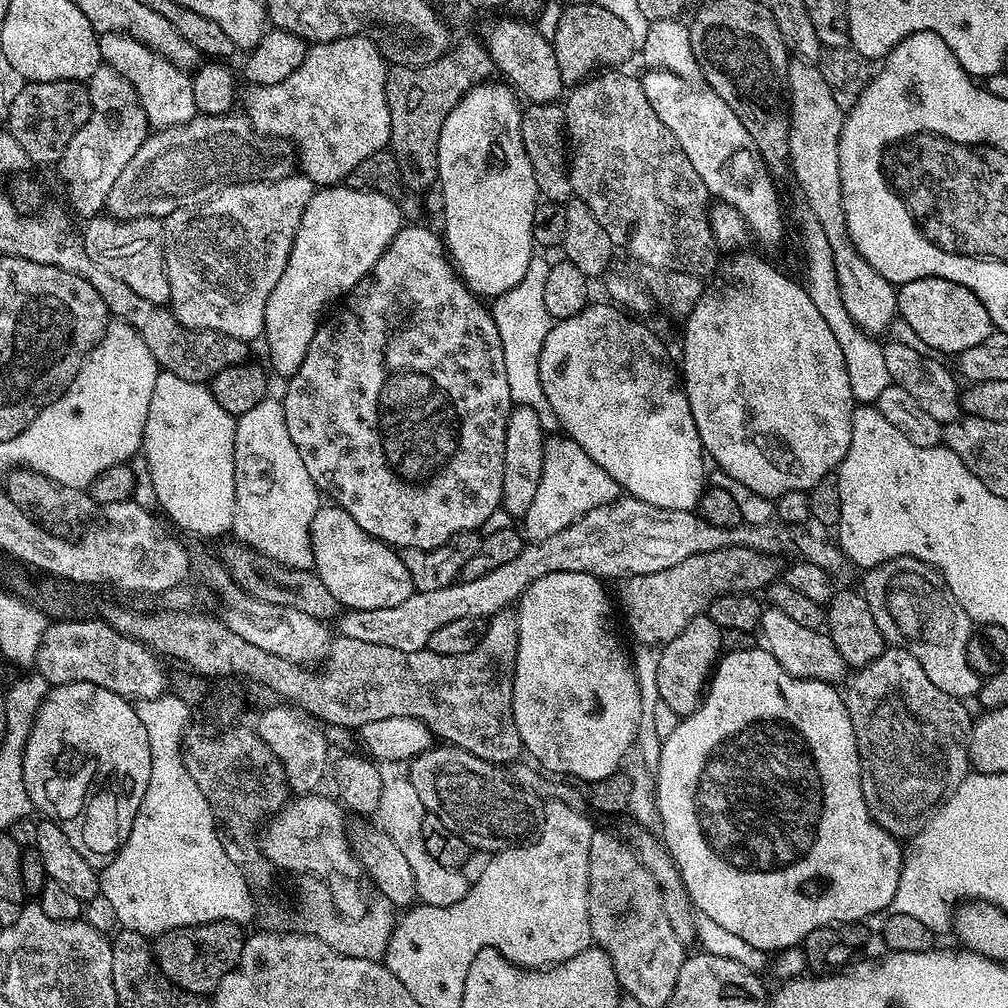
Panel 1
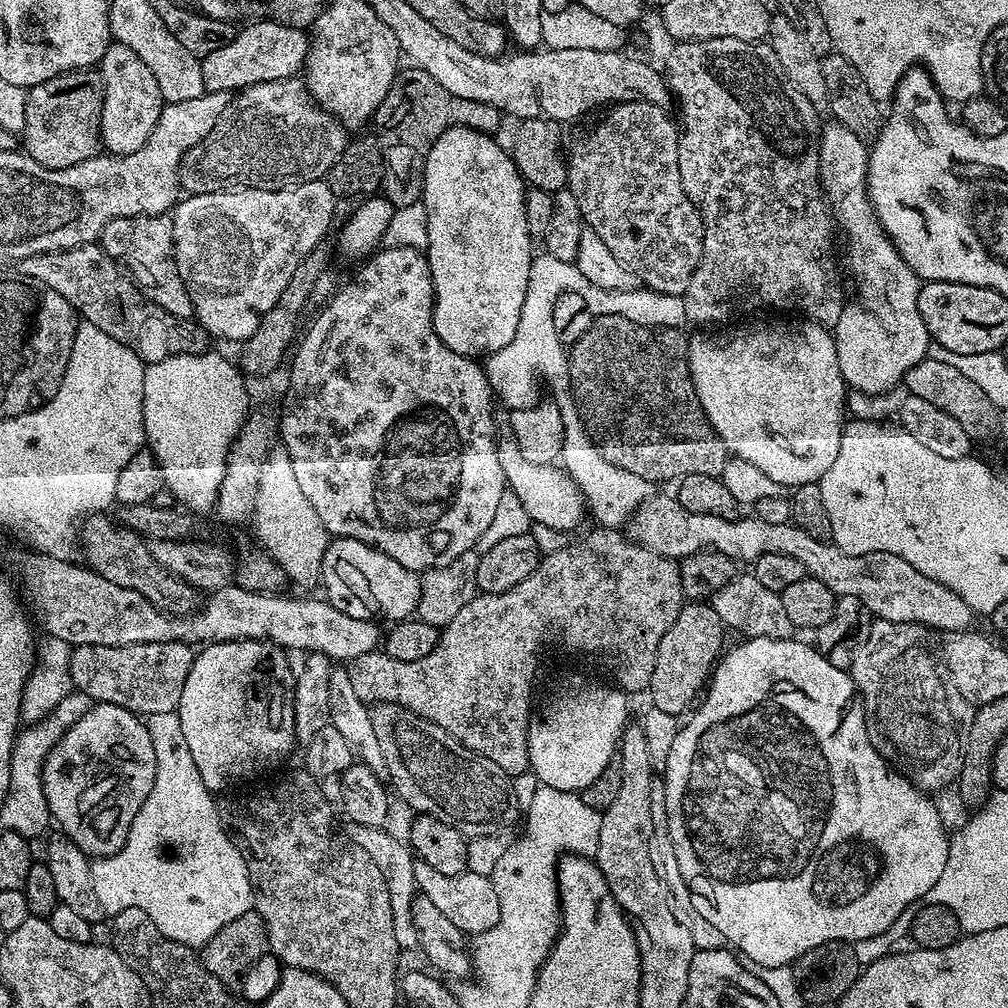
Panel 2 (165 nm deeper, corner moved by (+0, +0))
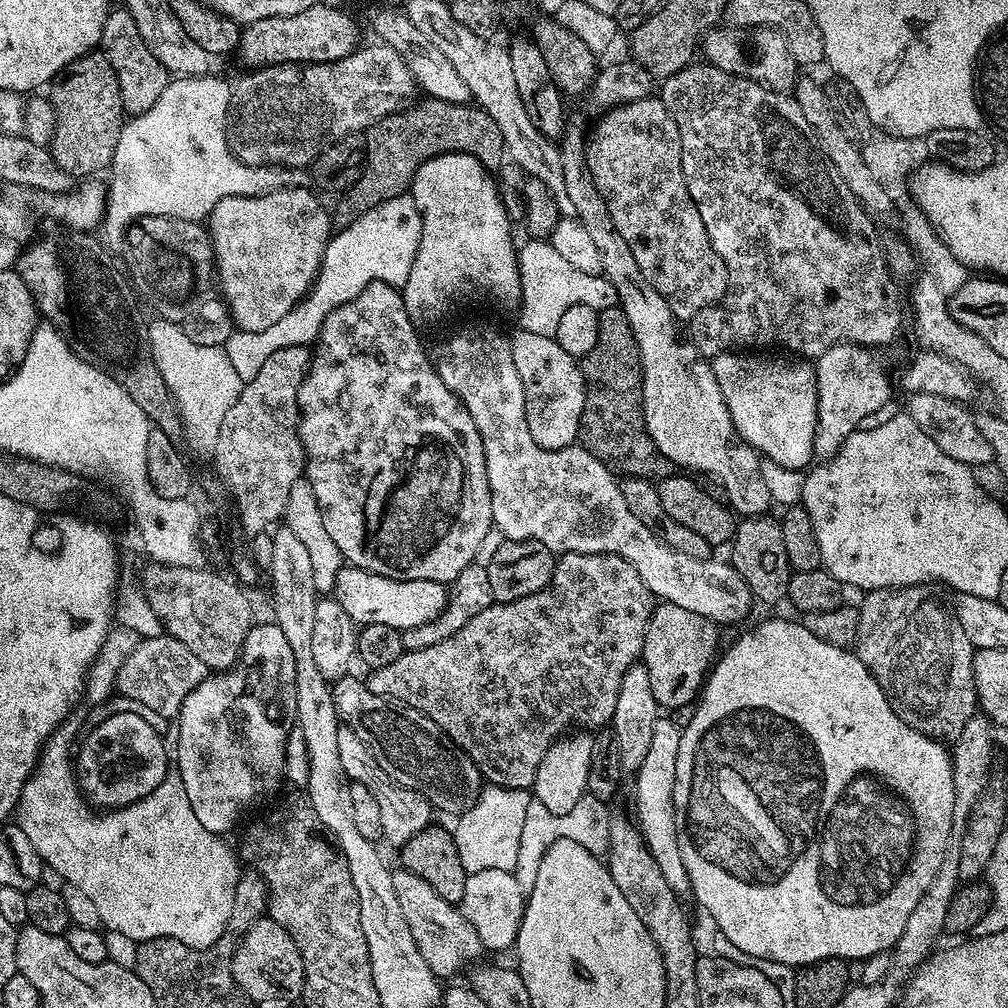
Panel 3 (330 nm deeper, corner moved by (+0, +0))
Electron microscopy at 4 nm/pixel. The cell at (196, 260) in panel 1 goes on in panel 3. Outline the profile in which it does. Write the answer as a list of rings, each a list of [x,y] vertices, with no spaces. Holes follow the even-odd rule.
[[[280,188],[277,192],[264,192],[261,196],[227,196],[214,206],[211,216],[207,217],[206,227],[212,237],[218,288],[228,305],[232,323],[239,331],[253,332],[274,326],[278,318],[286,318],[289,310],[307,297],[304,296],[307,292],[309,295],[334,228],[329,209],[327,212],[315,196],[317,193],[312,192],[304,188]]]

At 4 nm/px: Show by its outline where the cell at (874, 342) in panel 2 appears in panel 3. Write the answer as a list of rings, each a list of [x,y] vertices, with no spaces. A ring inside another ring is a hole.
[[[845,342],[830,346],[830,350],[826,350],[815,361],[820,402],[816,407],[816,433],[812,451],[821,461],[831,460],[842,442],[846,442],[849,434],[856,431],[862,418],[874,411],[882,411],[892,400],[892,384],[883,366],[868,352],[871,351],[867,347]]]

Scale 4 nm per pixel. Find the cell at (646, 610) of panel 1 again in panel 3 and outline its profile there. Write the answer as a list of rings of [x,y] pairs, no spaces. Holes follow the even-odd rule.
[[[577,552],[563,553],[554,566],[554,574],[550,582],[542,590],[530,594],[526,598],[518,598],[514,602],[505,604],[492,603],[482,614],[474,614],[458,634],[438,642],[438,646],[426,646],[422,650],[413,652],[405,650],[398,662],[390,662],[390,666],[371,669],[367,673],[368,689],[374,694],[384,696],[388,700],[399,700],[401,704],[408,704],[414,710],[426,714],[443,730],[445,736],[452,743],[457,744],[469,758],[480,767],[480,775],[489,785],[497,788],[527,788],[531,789],[534,778],[538,774],[538,766],[552,745],[571,724],[585,724],[588,728],[599,729],[612,723],[614,706],[618,706],[618,690],[622,680],[633,664],[641,659],[644,651],[644,635],[648,629],[648,619],[652,617],[654,597],[648,591],[646,582],[638,574],[626,558],[614,554],[578,554]]]

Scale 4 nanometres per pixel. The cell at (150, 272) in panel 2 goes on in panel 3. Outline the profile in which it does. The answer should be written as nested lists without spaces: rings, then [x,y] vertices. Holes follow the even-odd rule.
[[[140,216],[128,225],[123,244],[126,272],[135,291],[144,295],[163,319],[174,322],[198,346],[218,348],[228,341],[234,325],[218,291],[212,237],[203,223],[169,216]]]

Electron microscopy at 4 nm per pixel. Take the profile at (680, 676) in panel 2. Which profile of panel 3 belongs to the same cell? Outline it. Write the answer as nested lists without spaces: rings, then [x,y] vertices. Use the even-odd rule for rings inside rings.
[[[667,602],[653,607],[644,635],[642,663],[646,674],[650,674],[650,690],[654,690],[654,698],[661,709],[686,707],[701,695],[718,656],[717,629],[717,625],[702,614],[694,614],[694,610]]]

